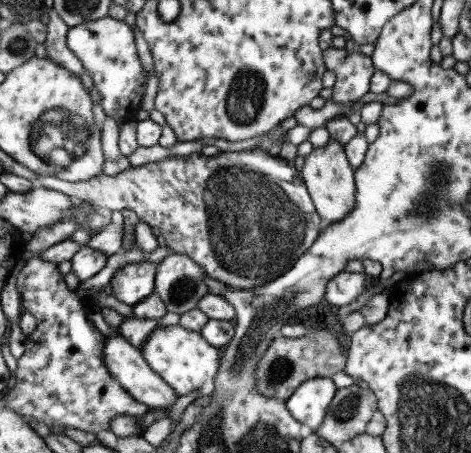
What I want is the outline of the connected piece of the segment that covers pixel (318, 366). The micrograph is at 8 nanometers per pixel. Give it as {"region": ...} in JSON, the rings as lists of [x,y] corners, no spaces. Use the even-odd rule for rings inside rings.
{"region":[[[322,326],[315,330],[310,328],[302,338],[278,337],[268,347],[268,351],[258,363],[256,369],[256,388],[260,394],[268,398],[278,398],[286,400],[296,390],[298,386],[308,379],[315,377],[330,378],[332,374],[344,370],[344,356],[340,354],[334,338],[328,334],[329,329]]]}

